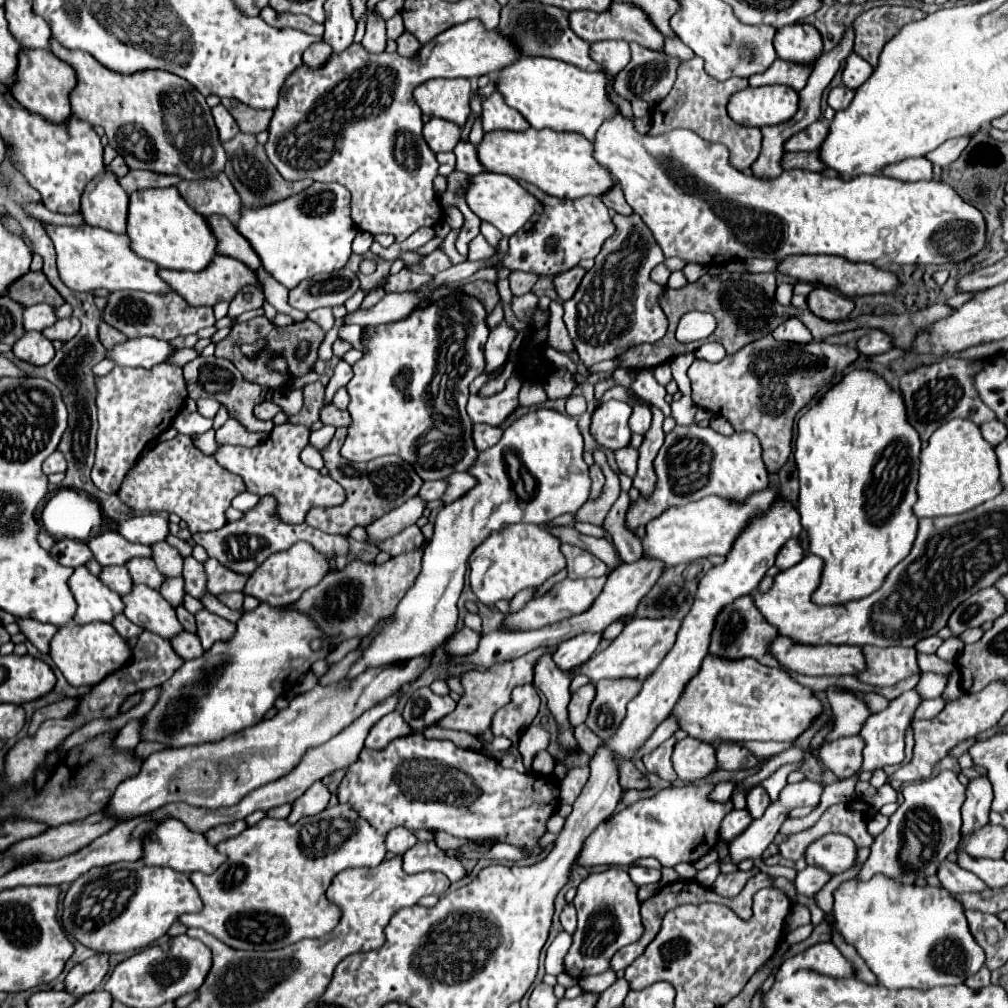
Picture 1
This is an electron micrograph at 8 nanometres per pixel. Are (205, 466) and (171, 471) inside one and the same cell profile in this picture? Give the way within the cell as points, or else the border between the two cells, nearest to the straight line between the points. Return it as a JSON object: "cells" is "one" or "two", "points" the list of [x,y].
{"cells":"one","points":[[197,474],[176,465]]}

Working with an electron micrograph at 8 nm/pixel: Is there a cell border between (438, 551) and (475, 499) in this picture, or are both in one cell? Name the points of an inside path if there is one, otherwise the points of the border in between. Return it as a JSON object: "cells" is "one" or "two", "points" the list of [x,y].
{"cells":"one","points":[[454,540],[466,510]]}

